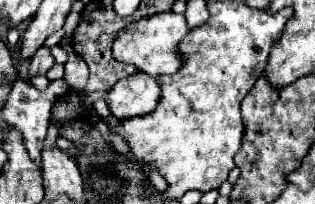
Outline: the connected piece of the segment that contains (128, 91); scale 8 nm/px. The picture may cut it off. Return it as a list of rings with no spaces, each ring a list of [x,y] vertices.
[[[147,73],[129,75],[109,91],[107,105],[117,119],[131,119],[151,113],[161,97],[161,87],[155,77]]]

